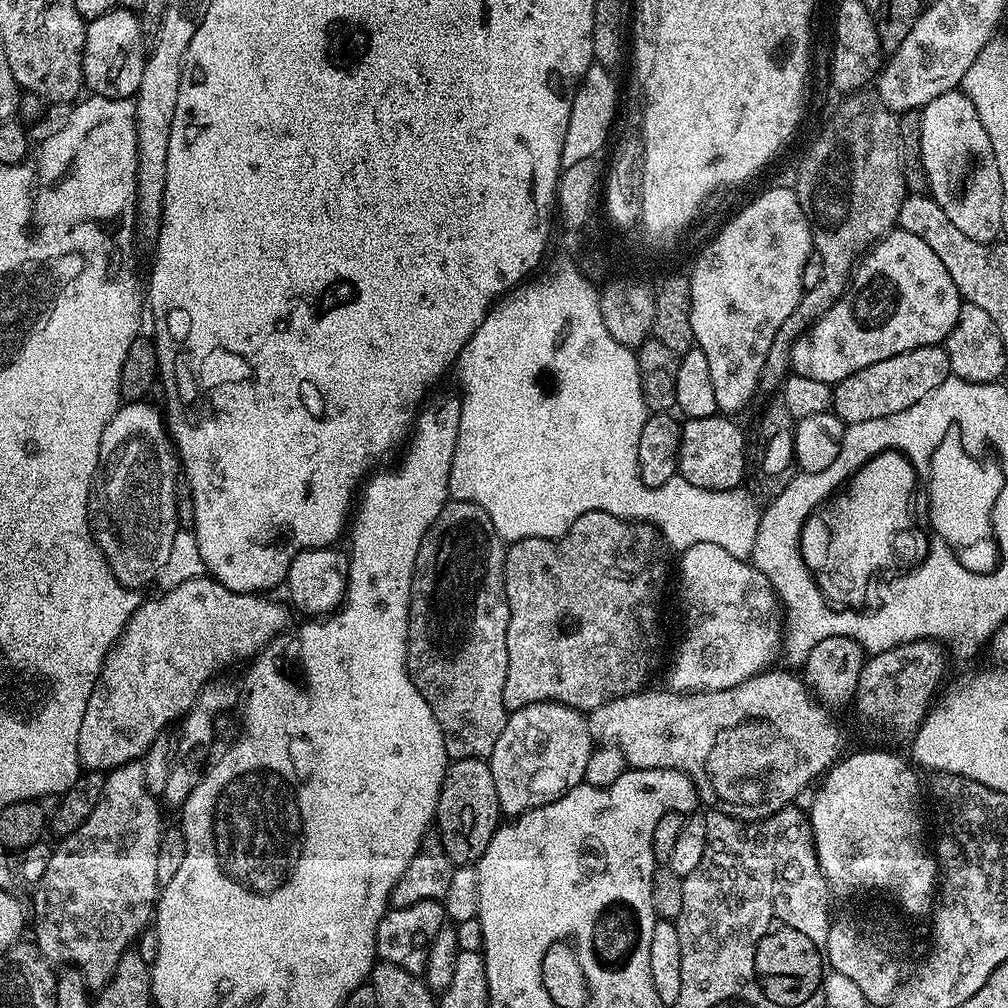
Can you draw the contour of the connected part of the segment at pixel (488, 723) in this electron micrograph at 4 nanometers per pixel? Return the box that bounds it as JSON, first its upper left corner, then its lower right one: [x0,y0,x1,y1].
[408,499,510,760]

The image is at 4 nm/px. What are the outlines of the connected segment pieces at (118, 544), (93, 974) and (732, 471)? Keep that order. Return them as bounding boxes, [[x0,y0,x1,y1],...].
[[90,402,178,590],[30,762,164,990],[678,414,744,492]]

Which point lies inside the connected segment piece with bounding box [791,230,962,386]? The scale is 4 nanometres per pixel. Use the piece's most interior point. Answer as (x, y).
(900, 297)

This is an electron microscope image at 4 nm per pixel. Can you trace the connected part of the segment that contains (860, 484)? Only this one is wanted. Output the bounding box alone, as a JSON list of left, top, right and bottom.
[796,442,936,618]

